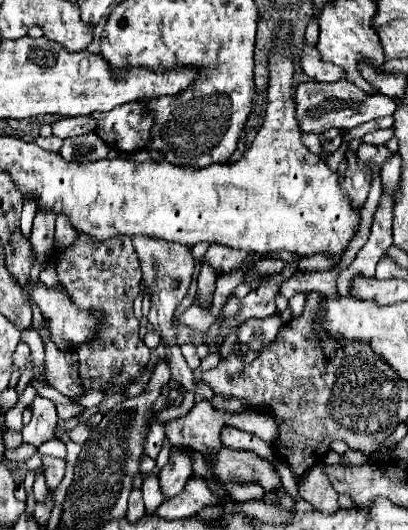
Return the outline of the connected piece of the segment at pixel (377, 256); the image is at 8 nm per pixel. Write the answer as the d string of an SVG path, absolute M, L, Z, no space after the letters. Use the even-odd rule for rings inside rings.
M382 219L382 223L374 221L366 245L358 251L356 259L352 261L352 265L350 265L346 271L342 271L340 277L338 277L338 291L340 291L340 295L348 295L350 279L352 279L354 275L374 277L376 263L386 255L386 249L388 249L390 245L392 245L390 219Z

